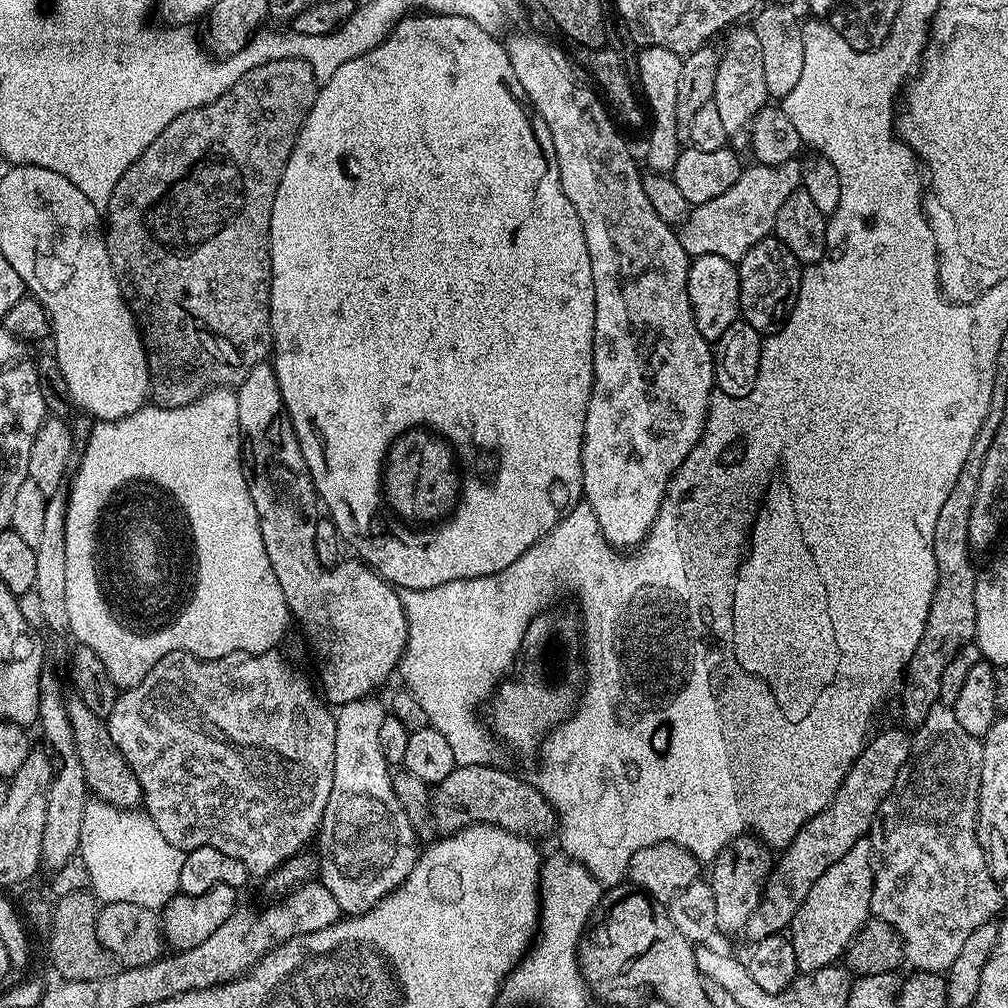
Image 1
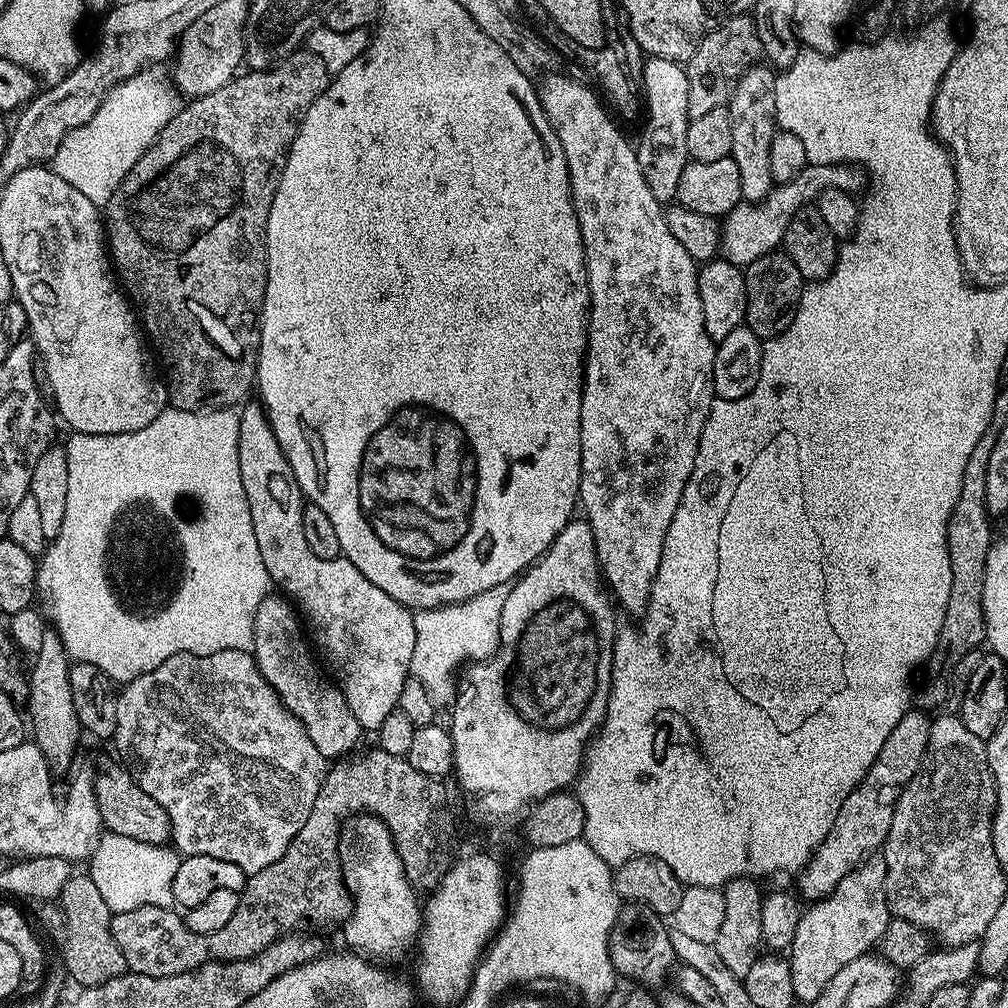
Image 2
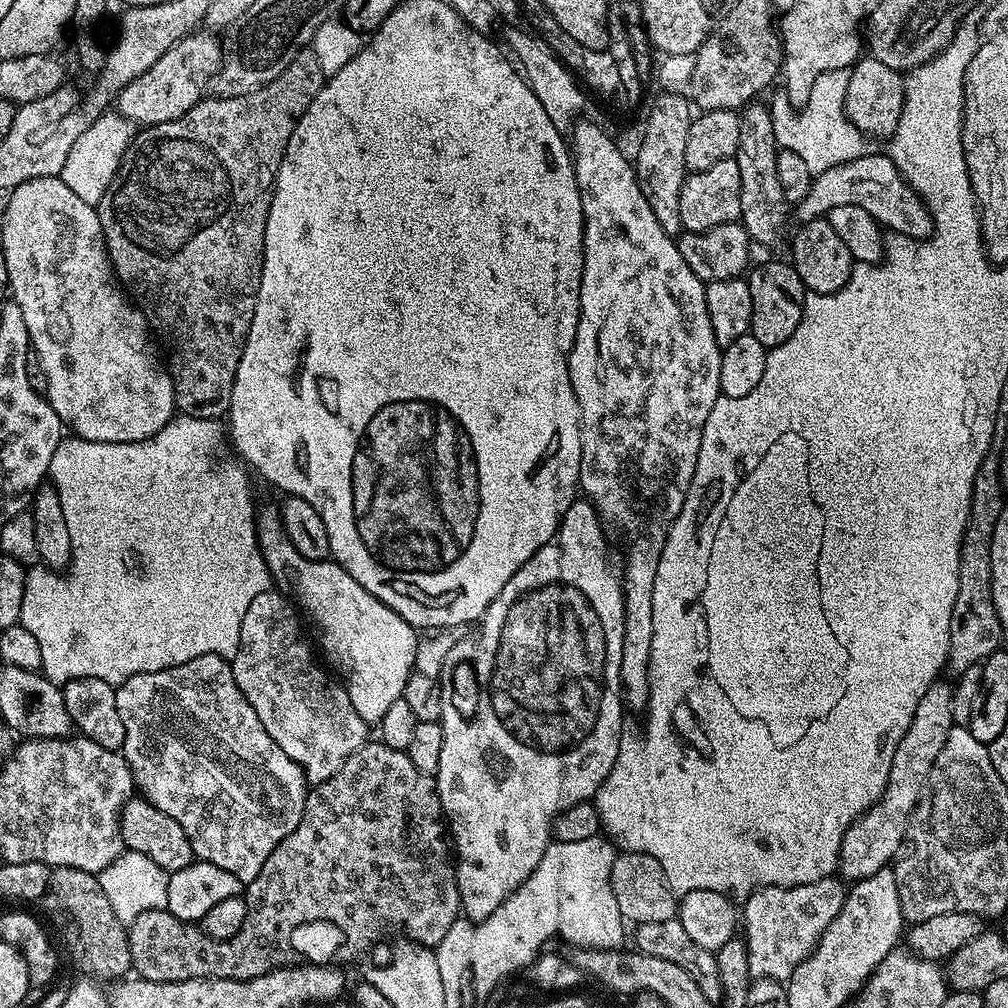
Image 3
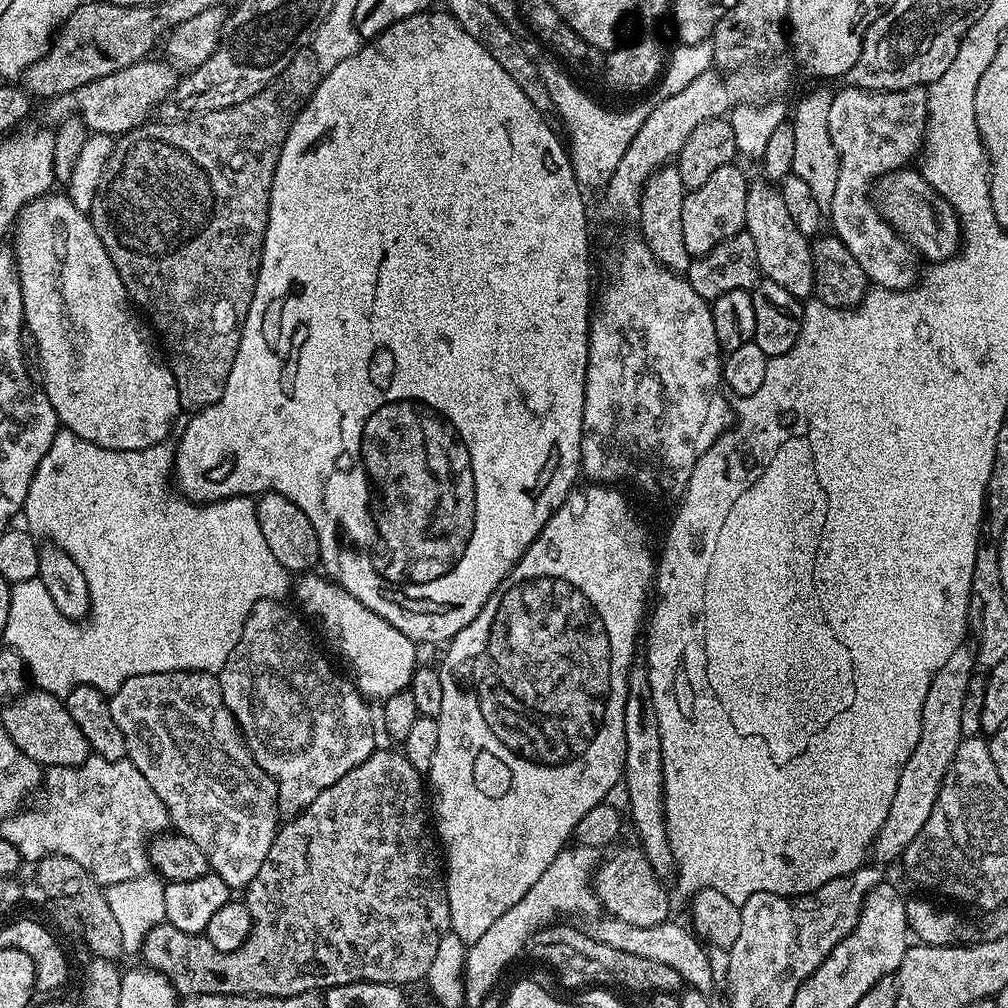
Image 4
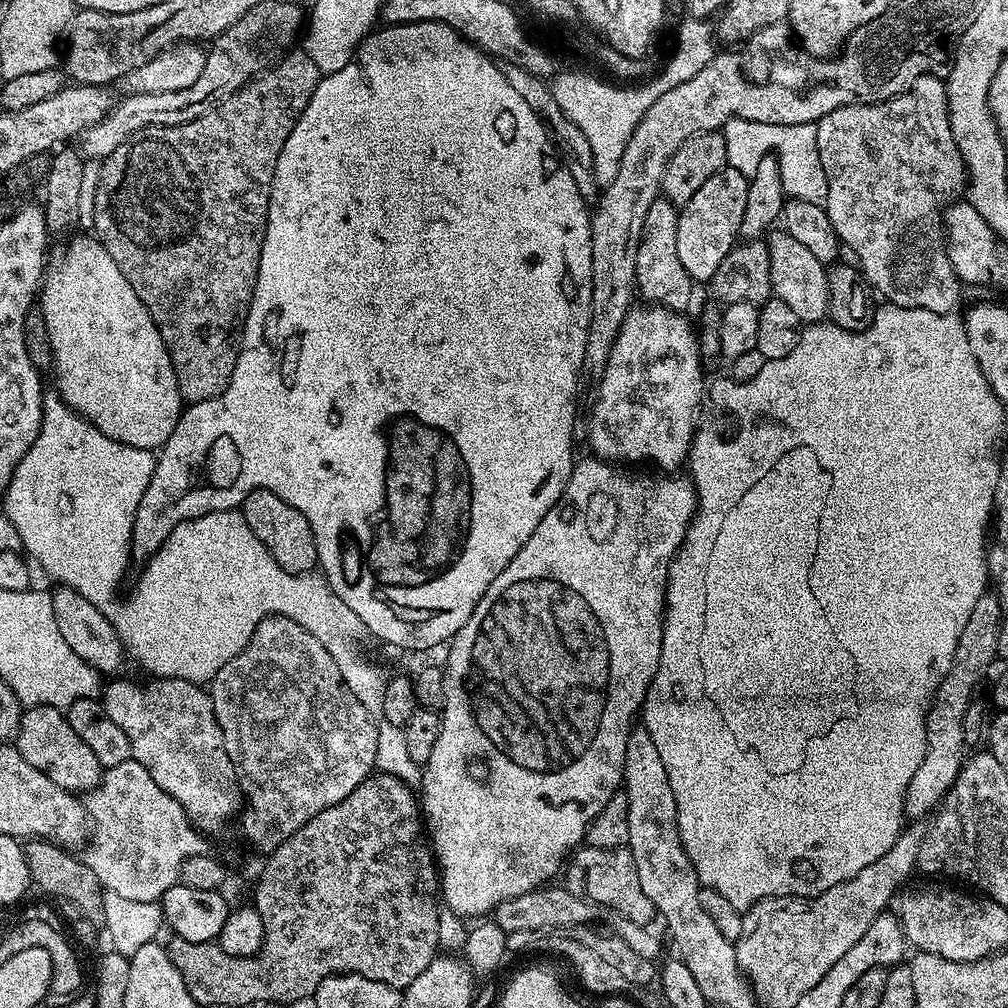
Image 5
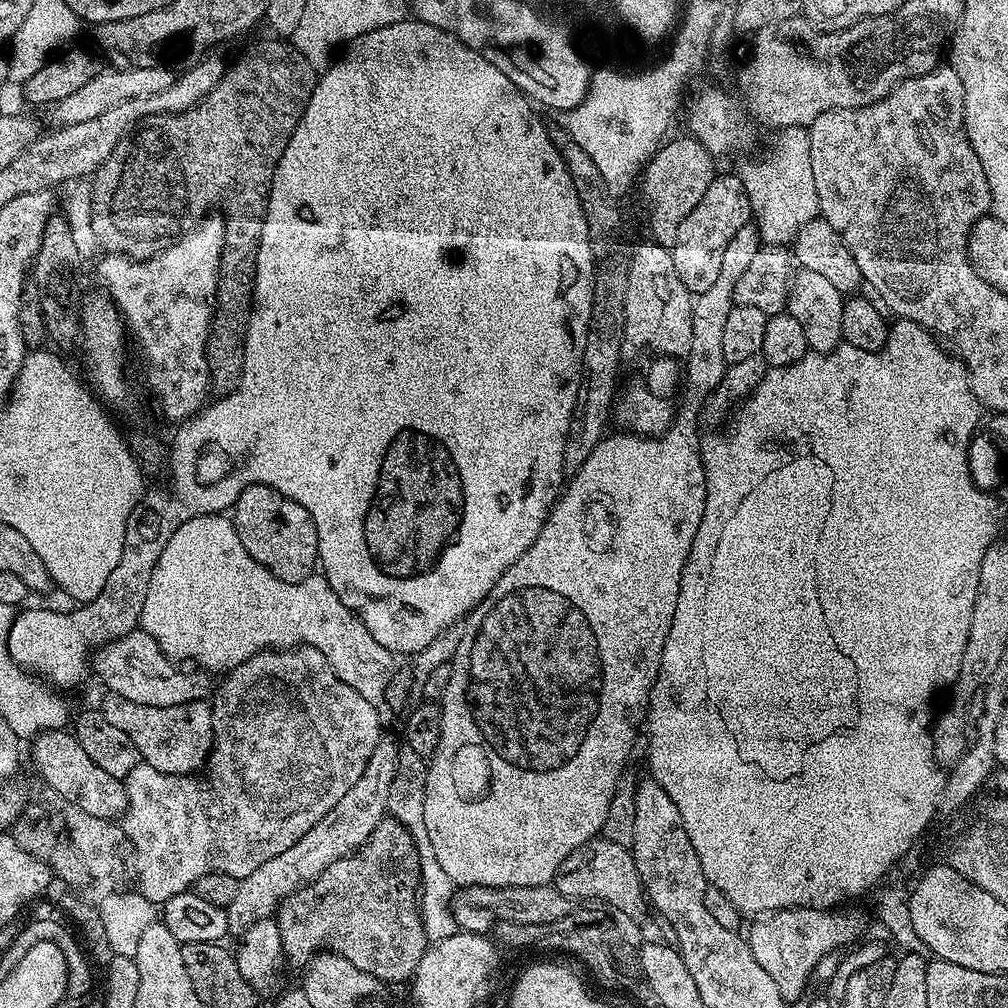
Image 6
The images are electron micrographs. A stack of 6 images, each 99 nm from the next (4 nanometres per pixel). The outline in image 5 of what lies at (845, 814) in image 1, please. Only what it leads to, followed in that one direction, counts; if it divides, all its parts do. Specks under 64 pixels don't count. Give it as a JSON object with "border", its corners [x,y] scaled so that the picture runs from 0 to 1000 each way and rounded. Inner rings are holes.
{"border":[[[977,589],[966,597],[966,605],[954,629],[950,632],[950,645],[946,645],[946,657],[942,657],[942,665],[938,673],[925,689],[925,701],[921,703],[919,716],[919,732],[921,743],[907,764],[907,772],[903,772],[903,780],[897,789],[897,808],[901,812],[917,812],[920,806],[926,807],[944,777],[950,772],[952,762],[958,753],[958,739],[954,732],[954,712],[958,712],[960,697],[969,689],[968,678],[976,671],[976,666],[989,654],[988,642],[992,628],[994,605],[990,601],[987,589]]]}

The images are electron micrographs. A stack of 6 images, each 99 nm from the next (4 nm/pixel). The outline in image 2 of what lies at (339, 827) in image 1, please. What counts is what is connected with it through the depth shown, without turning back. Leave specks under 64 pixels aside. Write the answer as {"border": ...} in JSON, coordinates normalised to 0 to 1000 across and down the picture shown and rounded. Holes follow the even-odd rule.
{"border":[[[354,809],[340,822],[337,834],[337,862],[341,864],[341,877],[351,890],[349,907],[340,918],[341,933],[346,937],[342,938],[370,954],[397,952],[408,940],[410,943],[419,920],[419,897],[418,894],[413,894],[414,882],[403,867],[388,823],[374,810]]]}

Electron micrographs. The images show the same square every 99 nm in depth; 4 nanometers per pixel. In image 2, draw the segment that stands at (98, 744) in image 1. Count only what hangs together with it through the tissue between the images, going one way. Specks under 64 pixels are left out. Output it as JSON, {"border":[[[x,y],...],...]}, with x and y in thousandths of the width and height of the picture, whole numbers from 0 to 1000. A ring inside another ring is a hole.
{"border":[[[122,757],[119,758],[103,758],[99,767],[96,765],[93,770],[95,795],[103,821],[123,831],[166,838],[171,832],[171,816],[165,804],[161,804],[161,800],[157,800],[157,796],[153,796],[141,780],[137,780],[130,765]]]}

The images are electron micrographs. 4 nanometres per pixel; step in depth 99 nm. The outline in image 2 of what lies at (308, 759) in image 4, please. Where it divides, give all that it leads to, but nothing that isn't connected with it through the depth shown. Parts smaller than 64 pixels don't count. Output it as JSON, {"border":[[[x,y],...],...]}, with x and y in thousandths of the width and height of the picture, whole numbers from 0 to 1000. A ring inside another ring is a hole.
{"border":[[[278,589],[266,590],[256,601],[250,624],[252,633],[248,646],[254,655],[254,663],[262,670],[264,677],[268,677],[271,685],[277,688],[279,696],[304,720],[304,728],[308,728],[312,740],[315,740],[315,744],[323,752],[337,752],[348,747],[352,743],[349,741],[356,736],[357,729],[359,729],[356,714],[348,707],[347,700],[344,699],[344,694],[336,682],[319,666],[304,634],[299,612],[290,596]]]}

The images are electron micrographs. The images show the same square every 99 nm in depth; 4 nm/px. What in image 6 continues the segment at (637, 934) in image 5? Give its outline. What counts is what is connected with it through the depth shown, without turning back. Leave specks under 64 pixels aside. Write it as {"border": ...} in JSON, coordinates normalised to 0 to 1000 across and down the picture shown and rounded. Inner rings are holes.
{"border":[[[548,877],[501,881],[457,880],[448,890],[448,905],[455,924],[477,927],[487,926],[496,914],[518,916],[521,919],[552,917],[560,910],[564,910],[572,901],[572,894],[568,890],[558,888]]]}

